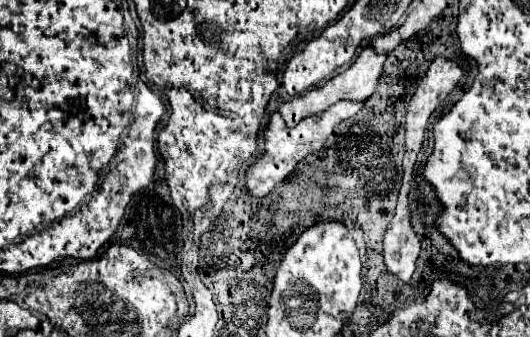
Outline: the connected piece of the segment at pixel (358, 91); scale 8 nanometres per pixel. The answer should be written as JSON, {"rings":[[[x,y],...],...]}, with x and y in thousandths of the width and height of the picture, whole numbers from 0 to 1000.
{"rings":[[[689,139],[689,145],[681,145],[681,157],[674,163],[674,175],[666,181],[666,193],[658,205],[651,205],[640,223],[632,223],[613,252],[606,252],[606,258],[575,276],[575,282],[568,282],[568,288],[557,288],[557,294],[549,294],[542,306],[530,306],[526,312],[526,335],[534,341],[538,365],[560,371],[568,353],[587,347],[587,341],[598,341],[598,335],[609,335],[613,323],[621,323],[625,312],[632,312],[643,294],[681,294],[681,300],[689,300],[715,258],[715,240],[719,240],[723,217],[726,217],[726,205],[723,205],[726,181],[730,181],[730,157],[715,163],[715,157],[708,157],[704,139]]]}

